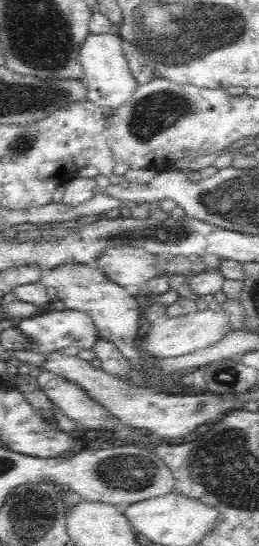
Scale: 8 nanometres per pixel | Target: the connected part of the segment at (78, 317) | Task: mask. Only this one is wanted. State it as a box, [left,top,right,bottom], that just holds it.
[16,307,98,351]

